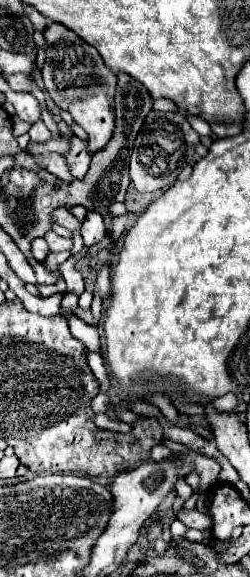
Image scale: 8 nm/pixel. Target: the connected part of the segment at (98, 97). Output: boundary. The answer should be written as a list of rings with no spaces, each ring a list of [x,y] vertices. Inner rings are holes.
[[[52,23],[44,29],[44,39],[48,41],[48,47],[44,49],[46,61],[42,67],[44,87],[52,101],[60,109],[68,111],[88,133],[88,149],[96,153],[96,149],[102,149],[106,141],[110,141],[110,133],[114,131],[116,75],[104,65],[100,53],[68,27]]]

